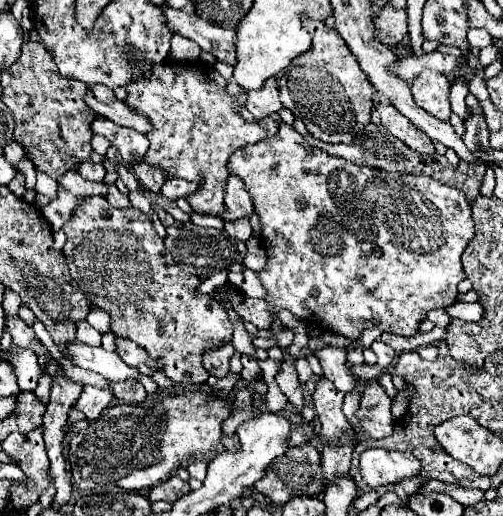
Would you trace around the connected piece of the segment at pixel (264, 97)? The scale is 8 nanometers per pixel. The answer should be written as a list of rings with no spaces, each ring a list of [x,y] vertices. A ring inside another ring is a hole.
[[[270,77],[266,81],[266,85],[262,85],[260,91],[248,91],[248,103],[246,109],[256,117],[256,119],[264,119],[268,115],[274,115],[282,109],[284,105],[280,103],[280,95],[278,95],[278,85],[276,79]]]

